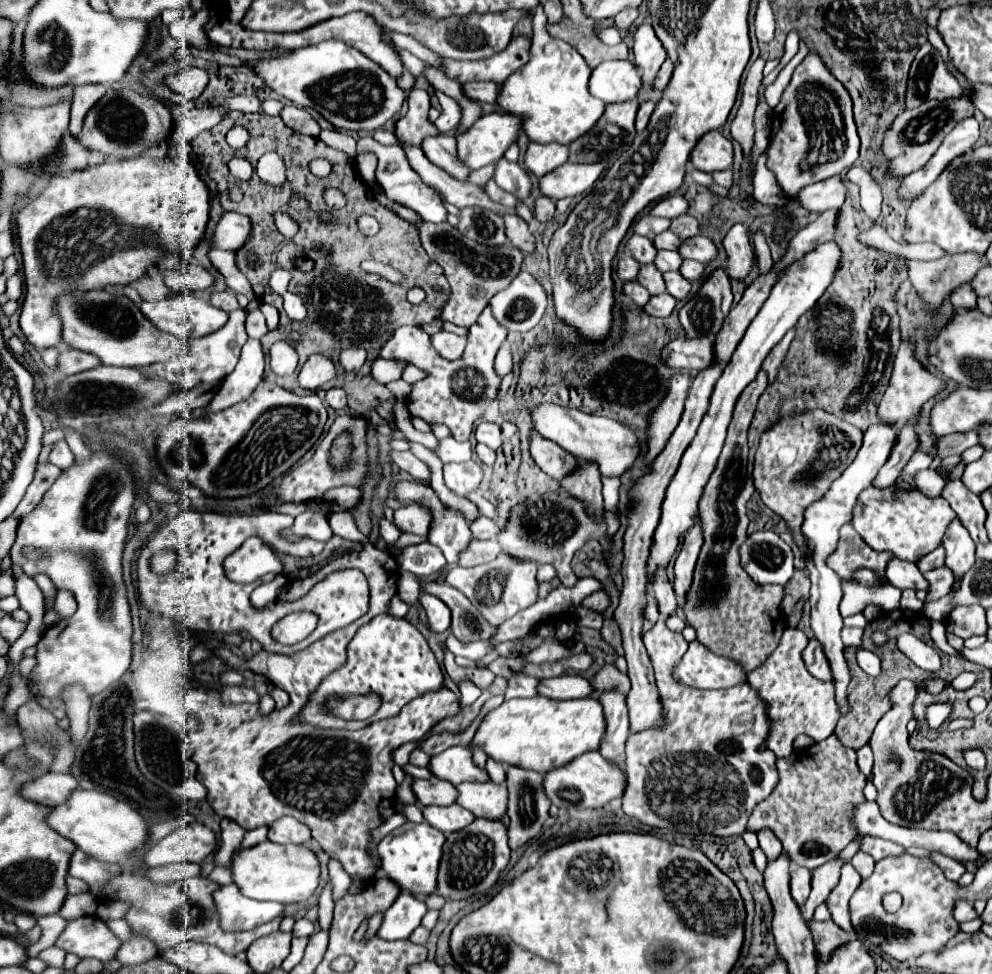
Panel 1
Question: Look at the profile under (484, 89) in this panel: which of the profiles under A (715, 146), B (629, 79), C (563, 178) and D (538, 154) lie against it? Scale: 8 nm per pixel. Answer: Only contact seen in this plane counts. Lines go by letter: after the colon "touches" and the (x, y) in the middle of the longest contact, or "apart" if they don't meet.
A: apart
B: apart
C: apart
D: apart

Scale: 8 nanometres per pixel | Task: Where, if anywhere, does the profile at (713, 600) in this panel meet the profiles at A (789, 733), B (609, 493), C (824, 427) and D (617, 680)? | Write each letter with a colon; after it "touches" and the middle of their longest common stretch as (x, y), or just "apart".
A: touches (770, 654)
B: apart
C: touches (753, 483)
D: apart

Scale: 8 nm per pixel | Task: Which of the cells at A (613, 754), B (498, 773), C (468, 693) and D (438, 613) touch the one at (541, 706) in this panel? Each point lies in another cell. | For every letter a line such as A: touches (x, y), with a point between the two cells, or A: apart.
A: touches (604, 721)
B: touches (497, 762)
C: apart
D: apart

